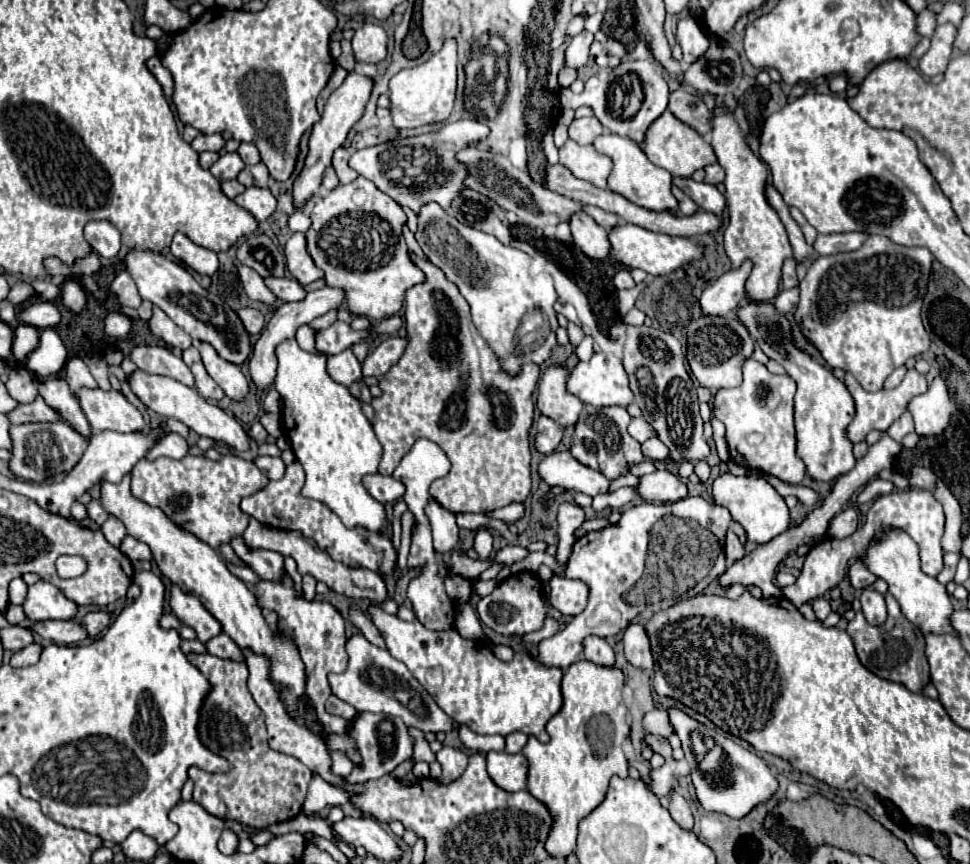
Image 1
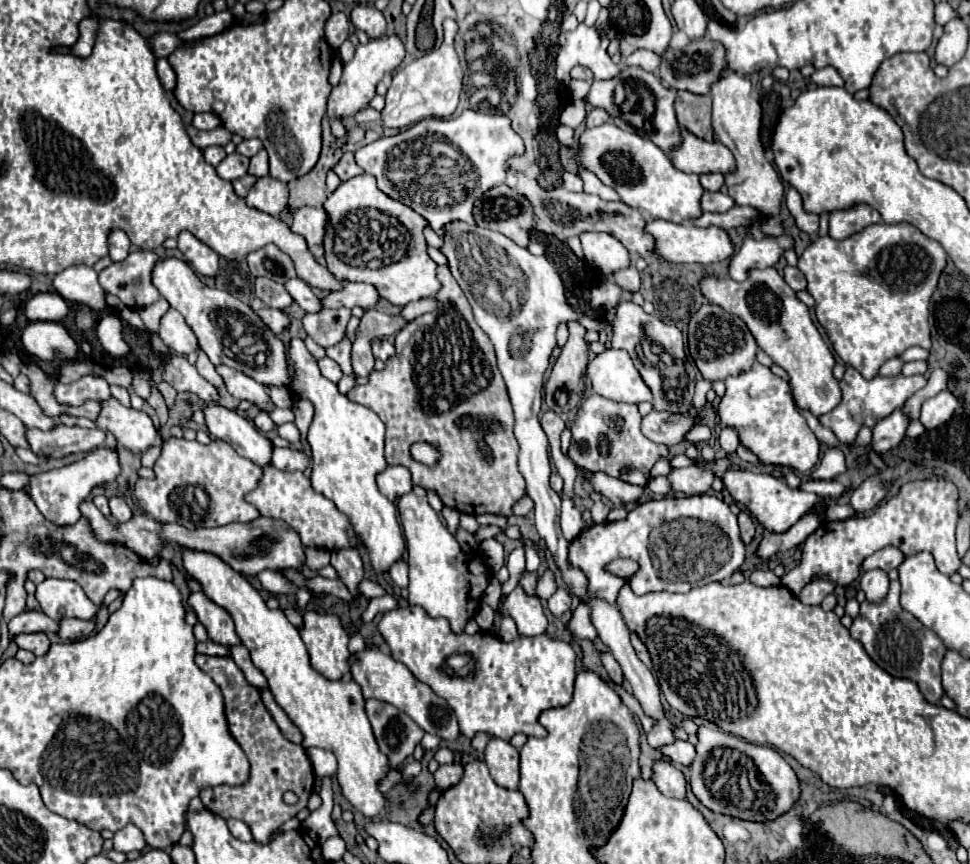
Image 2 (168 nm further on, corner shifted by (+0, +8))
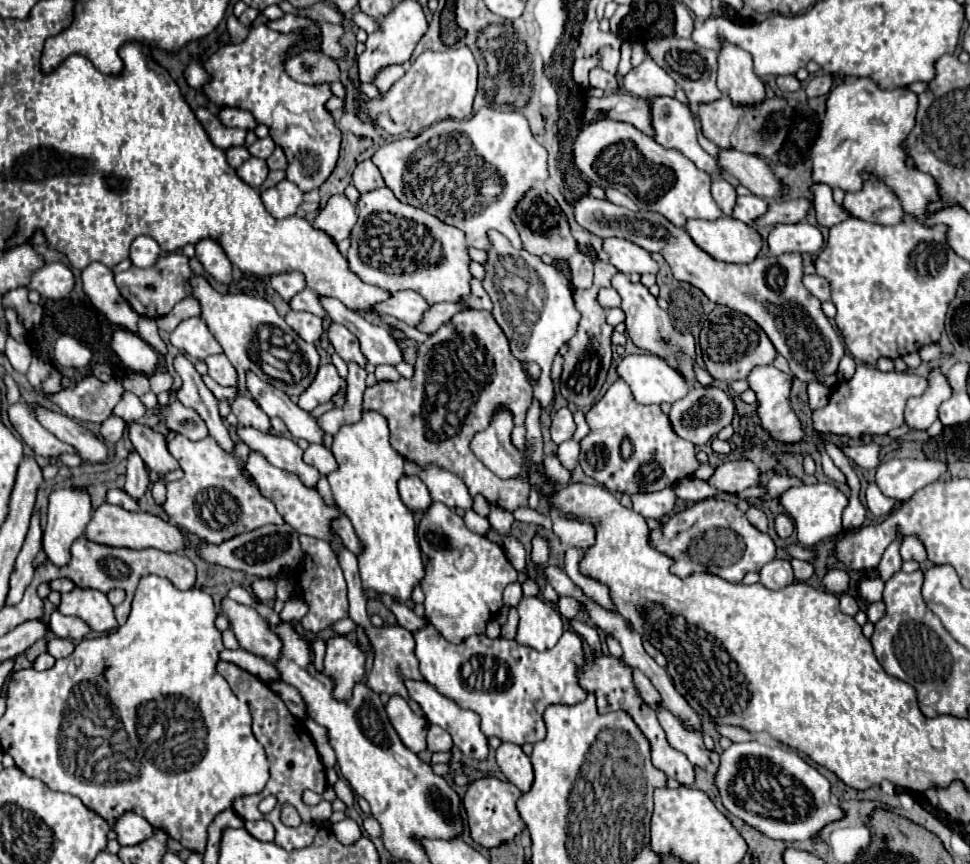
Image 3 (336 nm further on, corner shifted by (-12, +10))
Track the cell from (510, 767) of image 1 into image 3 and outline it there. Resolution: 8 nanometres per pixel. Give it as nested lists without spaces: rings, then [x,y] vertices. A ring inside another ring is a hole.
[[[502,743],[496,749],[496,763],[500,767],[500,771],[504,773],[504,777],[516,785],[522,793],[528,793],[534,781],[532,775],[532,763],[530,757],[522,751],[520,745],[514,743]]]

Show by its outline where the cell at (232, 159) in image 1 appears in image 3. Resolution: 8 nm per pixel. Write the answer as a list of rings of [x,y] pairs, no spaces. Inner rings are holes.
[[[250,157],[248,161],[244,161],[244,163],[236,169],[236,173],[238,173],[238,177],[240,177],[242,181],[246,181],[250,187],[258,189],[260,183],[262,183],[262,181],[266,179],[266,175],[268,175],[268,165],[266,165],[264,159]]]

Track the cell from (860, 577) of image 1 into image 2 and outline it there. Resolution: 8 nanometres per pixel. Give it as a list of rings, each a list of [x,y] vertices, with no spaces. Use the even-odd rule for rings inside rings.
[[[884,547],[880,551],[876,551],[874,555],[870,555],[864,563],[862,563],[862,569],[868,571],[868,569],[884,569],[884,571],[890,571],[892,567],[898,567],[902,561],[904,561],[904,553],[898,549],[898,547]]]

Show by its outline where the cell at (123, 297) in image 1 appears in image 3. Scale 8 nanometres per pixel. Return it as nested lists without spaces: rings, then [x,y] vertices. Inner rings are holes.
[[[174,251],[174,253],[162,253],[160,259],[156,261],[156,267],[138,269],[132,265],[128,271],[116,273],[114,281],[120,289],[120,293],[124,295],[124,299],[132,305],[132,309],[138,315],[156,319],[156,317],[166,315],[178,301],[182,301],[184,297],[190,295],[190,287],[186,283],[186,279],[190,275],[192,275],[192,269],[188,267],[188,257]]]

